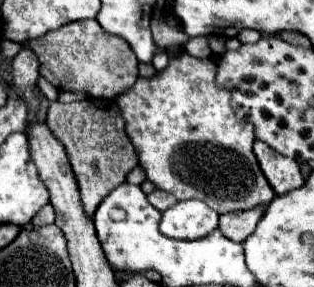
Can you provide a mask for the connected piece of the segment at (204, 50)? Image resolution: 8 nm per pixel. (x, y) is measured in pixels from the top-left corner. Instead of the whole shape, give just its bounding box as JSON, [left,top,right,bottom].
[185,37,211,59]

